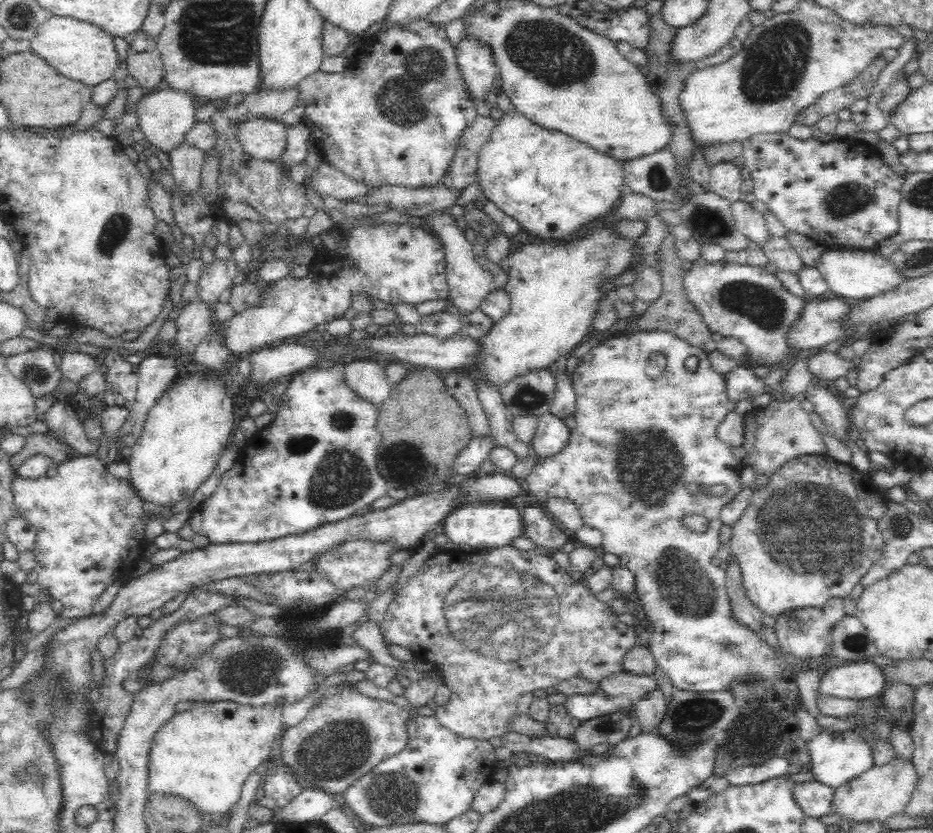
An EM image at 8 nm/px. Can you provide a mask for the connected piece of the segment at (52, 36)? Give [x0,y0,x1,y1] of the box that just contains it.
[30,15,119,88]

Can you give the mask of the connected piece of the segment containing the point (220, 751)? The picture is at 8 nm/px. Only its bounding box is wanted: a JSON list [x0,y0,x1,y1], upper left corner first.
[148,701,282,815]

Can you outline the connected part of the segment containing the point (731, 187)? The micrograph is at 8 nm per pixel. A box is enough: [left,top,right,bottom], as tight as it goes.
[707,161,743,202]

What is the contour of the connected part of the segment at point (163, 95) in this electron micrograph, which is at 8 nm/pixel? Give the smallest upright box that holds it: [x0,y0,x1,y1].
[136,87,204,153]

